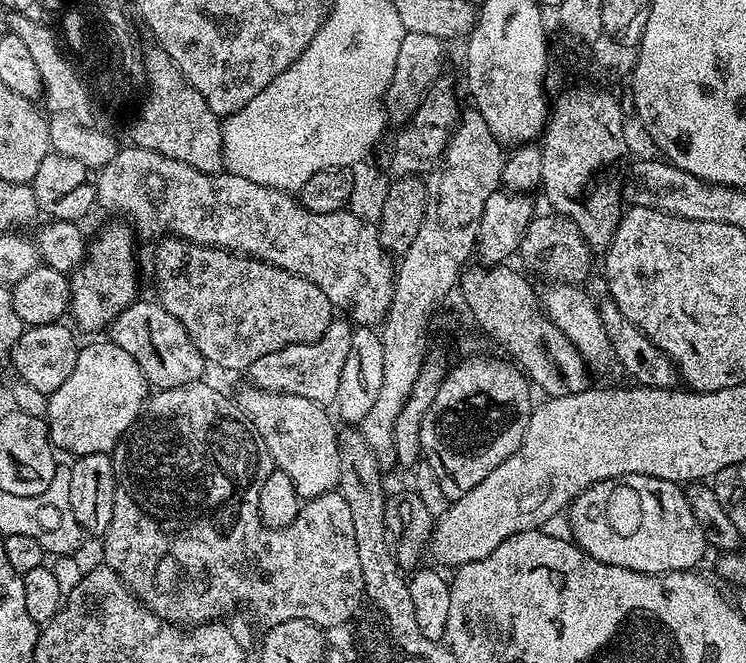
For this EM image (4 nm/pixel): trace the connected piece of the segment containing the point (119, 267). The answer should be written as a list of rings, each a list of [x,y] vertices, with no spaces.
[[[127,223],[108,224],[86,248],[86,259],[71,273],[70,316],[88,332],[107,329],[137,299],[136,256],[132,253],[134,232]]]

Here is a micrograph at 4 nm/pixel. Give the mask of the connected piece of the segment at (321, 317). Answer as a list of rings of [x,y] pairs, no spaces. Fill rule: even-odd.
[[[169,235],[157,244],[160,245],[156,248],[155,299],[167,312],[174,314],[174,318],[178,318],[178,322],[182,322],[186,334],[192,339],[196,349],[204,355],[205,361],[209,365],[217,364],[220,368],[246,370],[254,362],[258,362],[258,358],[262,358],[262,354],[274,354],[286,346],[294,346],[295,344],[312,344],[315,340],[320,340],[325,336],[333,327],[332,315],[334,315],[334,309],[332,303],[328,301],[326,294],[322,294],[322,290],[318,290],[318,286],[314,286],[314,282],[310,282],[306,278],[295,276],[292,272],[287,272],[268,263],[267,260],[258,260],[251,256],[237,254],[226,248],[212,248],[208,244],[193,244],[190,240],[181,240],[179,236]]]

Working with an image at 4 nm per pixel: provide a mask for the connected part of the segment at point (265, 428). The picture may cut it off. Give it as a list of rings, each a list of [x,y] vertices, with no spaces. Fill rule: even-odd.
[[[251,390],[238,400],[238,407],[268,451],[271,463],[281,468],[294,482],[301,501],[317,500],[333,491],[340,482],[338,429],[328,417],[329,409],[317,400],[302,398],[289,392]]]

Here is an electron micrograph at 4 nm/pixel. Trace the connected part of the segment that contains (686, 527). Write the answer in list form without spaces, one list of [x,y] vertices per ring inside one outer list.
[[[630,476],[615,480],[600,480],[578,494],[567,509],[571,539],[598,562],[622,566],[635,572],[659,576],[666,572],[687,572],[695,569],[704,556],[704,528],[694,518],[685,489],[679,484],[653,476]]]

